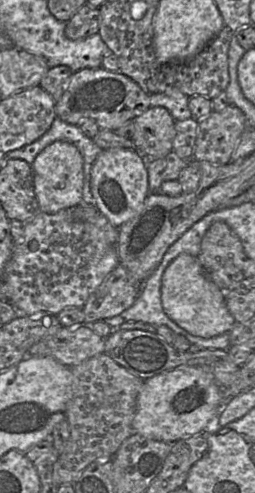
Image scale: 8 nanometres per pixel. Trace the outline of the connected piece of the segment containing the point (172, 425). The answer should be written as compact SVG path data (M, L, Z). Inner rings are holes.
M179 366L177 368L164 371L158 375L155 375L149 379L144 380L143 386L137 398L137 409L132 422L133 432L139 433L143 436L146 436L148 438L152 438L155 440L174 443L175 441L181 438L190 437L203 432L206 428L210 426L210 421L214 417L219 415L222 407L223 407L223 402L222 402L221 388L217 385L217 383L215 382L210 372L206 372L201 368L197 368L194 366Z

